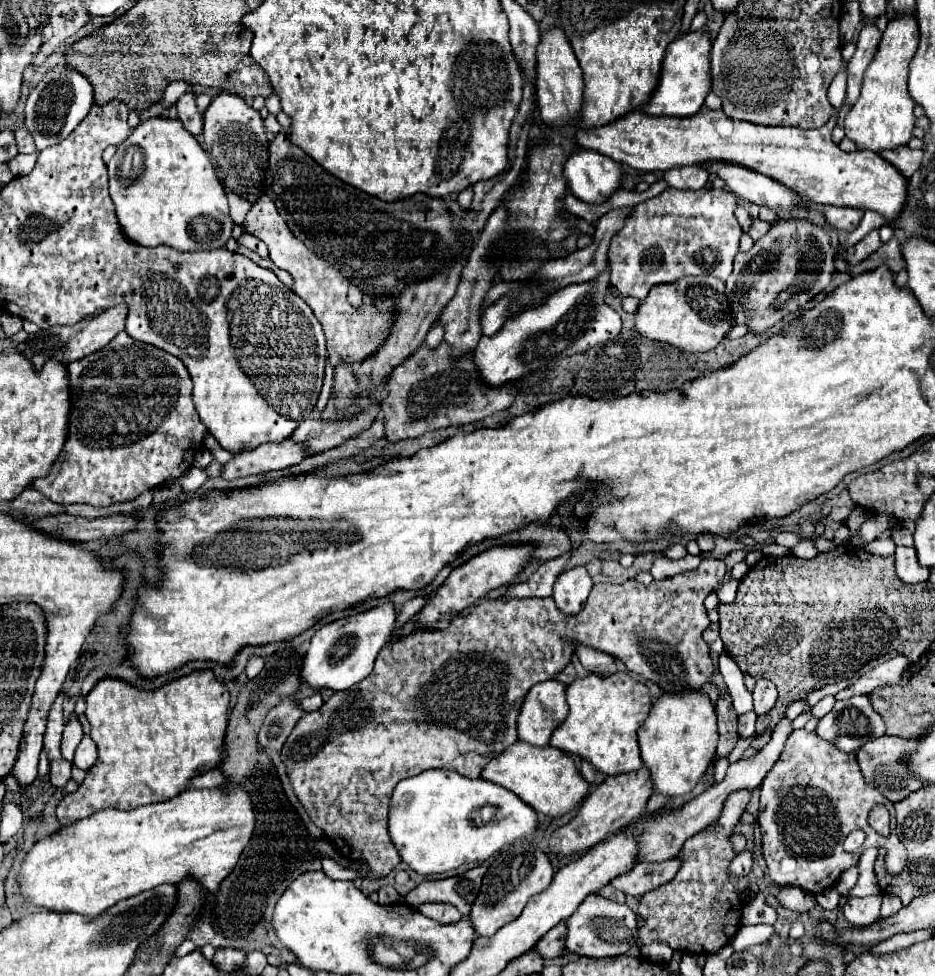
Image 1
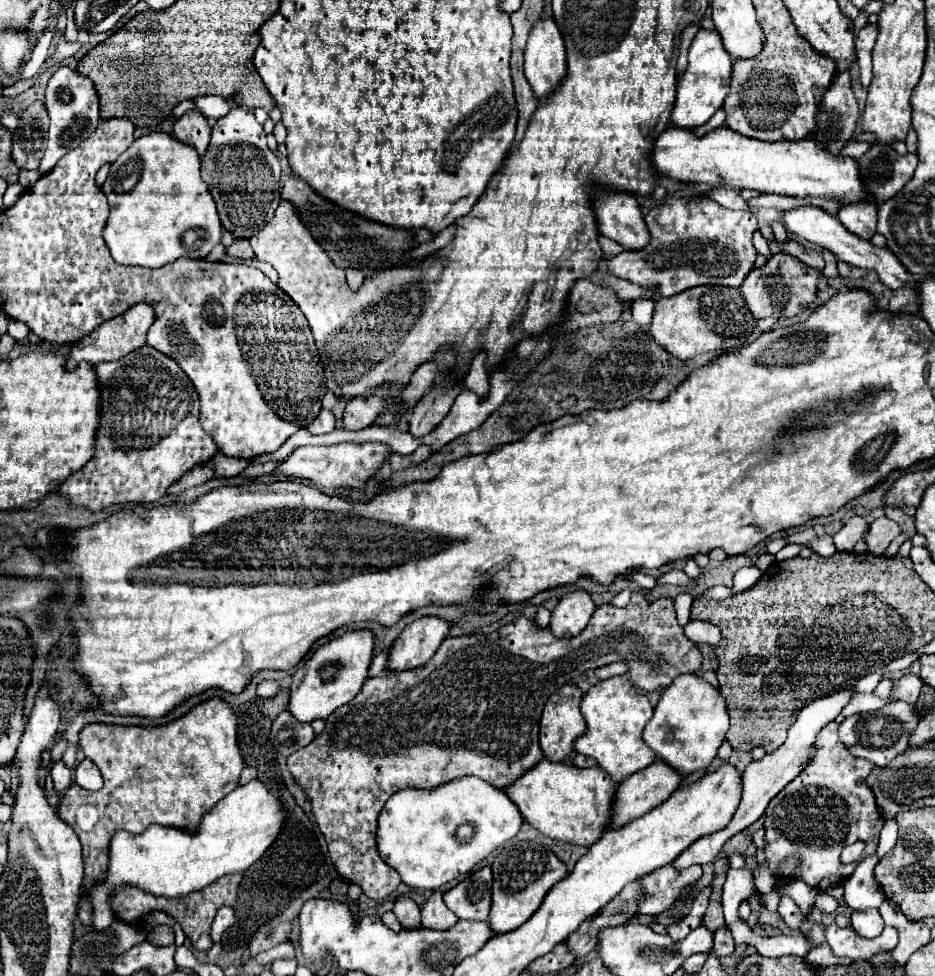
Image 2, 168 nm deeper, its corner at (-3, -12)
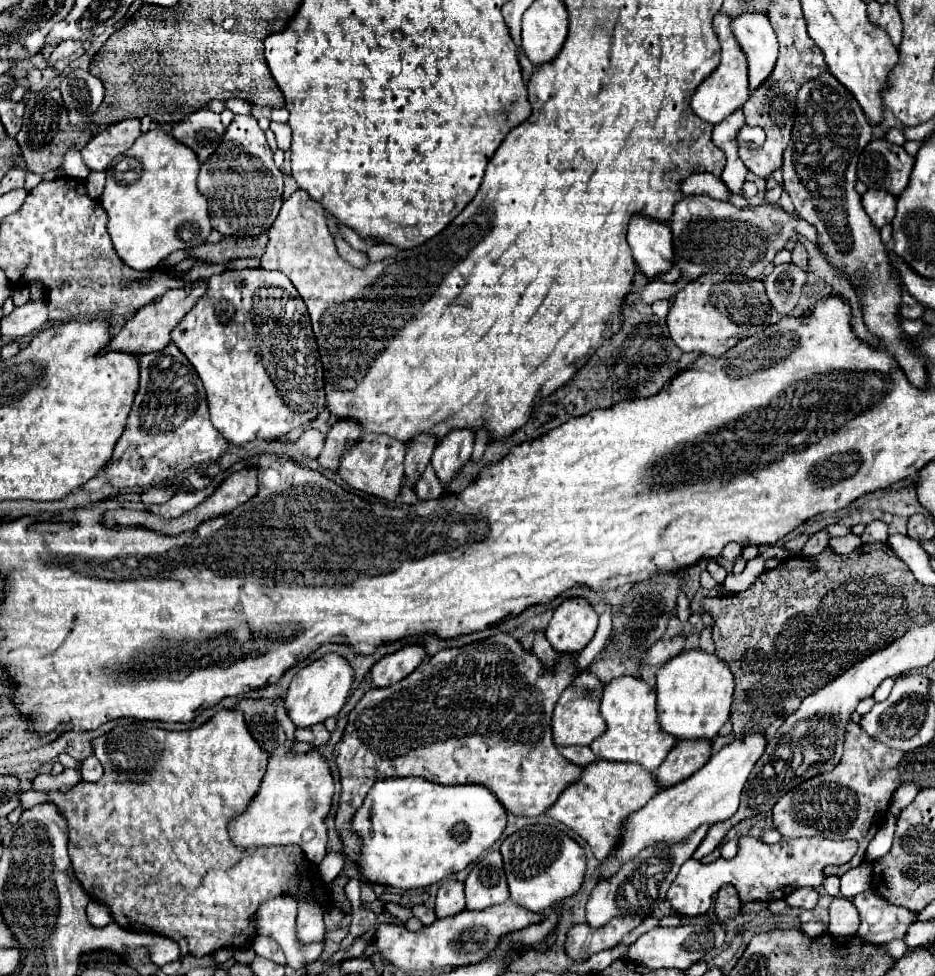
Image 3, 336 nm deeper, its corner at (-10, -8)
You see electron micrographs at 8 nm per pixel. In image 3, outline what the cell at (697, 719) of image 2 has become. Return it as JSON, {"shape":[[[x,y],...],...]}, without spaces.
{"shape":[[[701,648],[683,650],[657,670],[657,710],[663,730],[679,740],[713,738],[729,720],[733,698],[733,676],[727,664]]]}

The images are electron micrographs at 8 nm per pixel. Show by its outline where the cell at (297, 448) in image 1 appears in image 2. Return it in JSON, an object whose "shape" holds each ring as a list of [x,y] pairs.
{"shape":[[[366,442],[366,444],[336,444],[336,446],[300,446],[296,448],[282,464],[276,466],[274,474],[286,478],[302,478],[326,488],[350,486],[350,488],[364,488],[364,482],[376,472],[382,464],[390,446],[380,442]]]}

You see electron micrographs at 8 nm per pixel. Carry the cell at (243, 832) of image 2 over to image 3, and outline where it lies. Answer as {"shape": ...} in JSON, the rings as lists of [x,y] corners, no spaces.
{"shape":[[[283,698],[277,700],[275,704],[277,704],[277,718],[285,728],[287,740],[271,754],[259,794],[255,796],[255,800],[251,800],[249,808],[241,816],[231,820],[229,832],[235,844],[239,844],[241,848],[299,844],[303,846],[303,852],[309,856],[309,860],[321,862],[327,848],[325,818],[331,810],[335,794],[331,768],[317,748],[311,748],[309,752],[303,754],[293,752],[295,726],[291,726],[291,722],[285,716]]]}

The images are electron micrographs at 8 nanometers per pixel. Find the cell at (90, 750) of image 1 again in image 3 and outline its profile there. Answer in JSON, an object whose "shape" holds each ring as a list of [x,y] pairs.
{"shape":[[[93,754],[83,760],[83,764],[81,764],[81,776],[83,776],[85,782],[97,782],[103,776],[103,768],[101,768],[99,760]]]}

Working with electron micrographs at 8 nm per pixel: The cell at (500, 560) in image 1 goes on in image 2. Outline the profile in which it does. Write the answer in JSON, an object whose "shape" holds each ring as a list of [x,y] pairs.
{"shape":[[[426,616],[414,620],[404,632],[398,636],[398,642],[390,648],[388,670],[408,670],[424,664],[434,652],[440,648],[444,638],[450,634],[452,622],[442,620],[438,616]]]}

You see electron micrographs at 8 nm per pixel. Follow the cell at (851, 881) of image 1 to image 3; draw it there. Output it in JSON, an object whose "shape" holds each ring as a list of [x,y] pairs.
{"shape":[[[891,812],[885,816],[885,822],[883,826],[879,828],[879,832],[875,834],[875,838],[871,840],[869,848],[867,848],[867,860],[873,862],[877,860],[879,856],[885,856],[887,850],[891,848],[891,842],[893,842],[893,832],[895,832],[895,822],[897,818],[891,816]]]}

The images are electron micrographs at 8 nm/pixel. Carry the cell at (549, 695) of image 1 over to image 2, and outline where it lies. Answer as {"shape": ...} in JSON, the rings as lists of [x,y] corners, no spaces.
{"shape":[[[564,684],[550,696],[540,718],[540,748],[550,762],[562,762],[570,752],[574,738],[586,728],[580,716],[582,692],[578,686]]]}

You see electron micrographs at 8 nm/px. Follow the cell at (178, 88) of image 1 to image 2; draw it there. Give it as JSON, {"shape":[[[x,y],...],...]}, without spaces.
{"shape":[[[198,96],[194,98],[194,104],[204,116],[212,116],[212,118],[220,118],[230,112],[228,102],[220,96]]]}

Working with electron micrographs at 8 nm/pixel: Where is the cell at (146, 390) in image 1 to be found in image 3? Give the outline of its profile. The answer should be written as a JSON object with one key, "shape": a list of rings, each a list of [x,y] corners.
{"shape":[[[171,342],[167,348],[151,354],[139,356],[141,364],[141,380],[139,380],[139,392],[135,394],[135,404],[129,414],[129,424],[127,432],[121,436],[121,440],[115,446],[113,460],[103,468],[103,478],[113,484],[117,490],[127,488],[127,486],[157,486],[163,484],[167,478],[175,474],[183,474],[187,468],[207,462],[207,460],[217,460],[225,450],[227,450],[227,440],[213,428],[209,422],[209,408],[207,408],[207,398],[203,384],[191,366],[191,362],[185,358],[185,354]]]}

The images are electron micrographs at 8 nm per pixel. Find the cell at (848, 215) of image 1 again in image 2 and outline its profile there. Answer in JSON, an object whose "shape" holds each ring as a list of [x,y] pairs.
{"shape":[[[854,204],[852,208],[840,208],[836,218],[852,234],[862,240],[870,240],[876,234],[876,204]]]}

